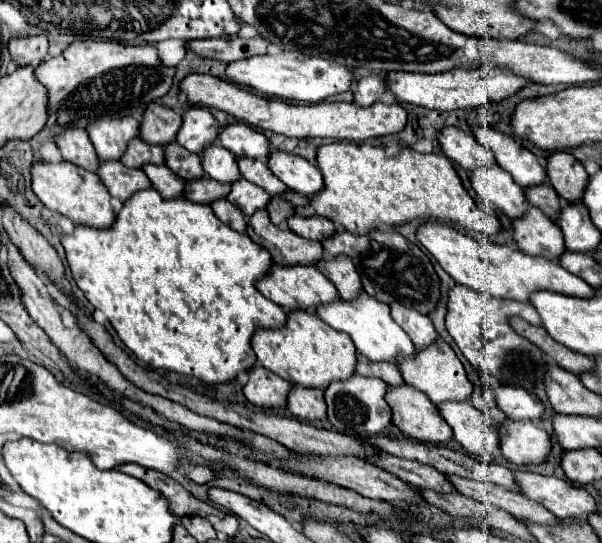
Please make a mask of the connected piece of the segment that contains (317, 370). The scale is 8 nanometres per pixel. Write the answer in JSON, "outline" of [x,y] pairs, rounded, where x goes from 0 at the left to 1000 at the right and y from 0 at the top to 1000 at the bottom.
{"outline":[[[478,575],[475,600],[465,608],[425,608],[419,641],[429,667],[449,685],[468,692],[485,711],[535,715],[551,703],[568,703],[588,692],[595,674],[595,645],[585,626],[548,604],[522,575]]]}

